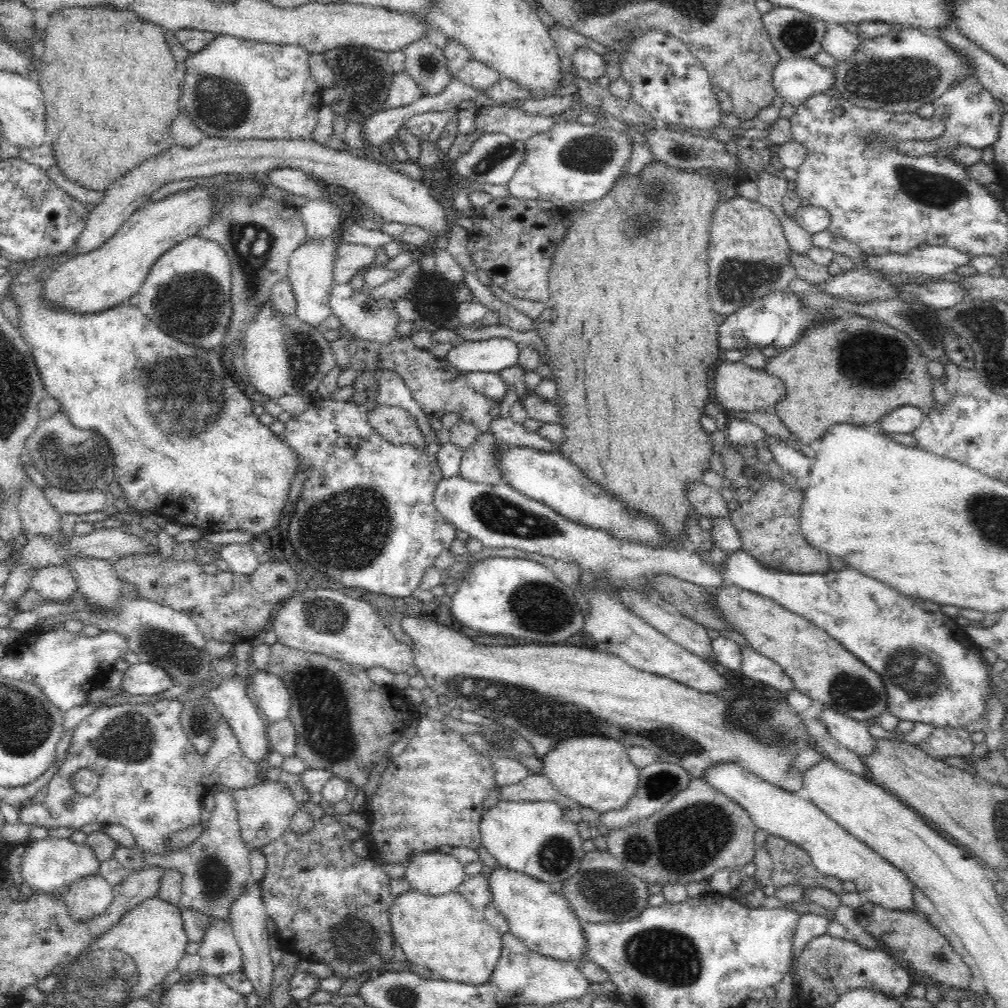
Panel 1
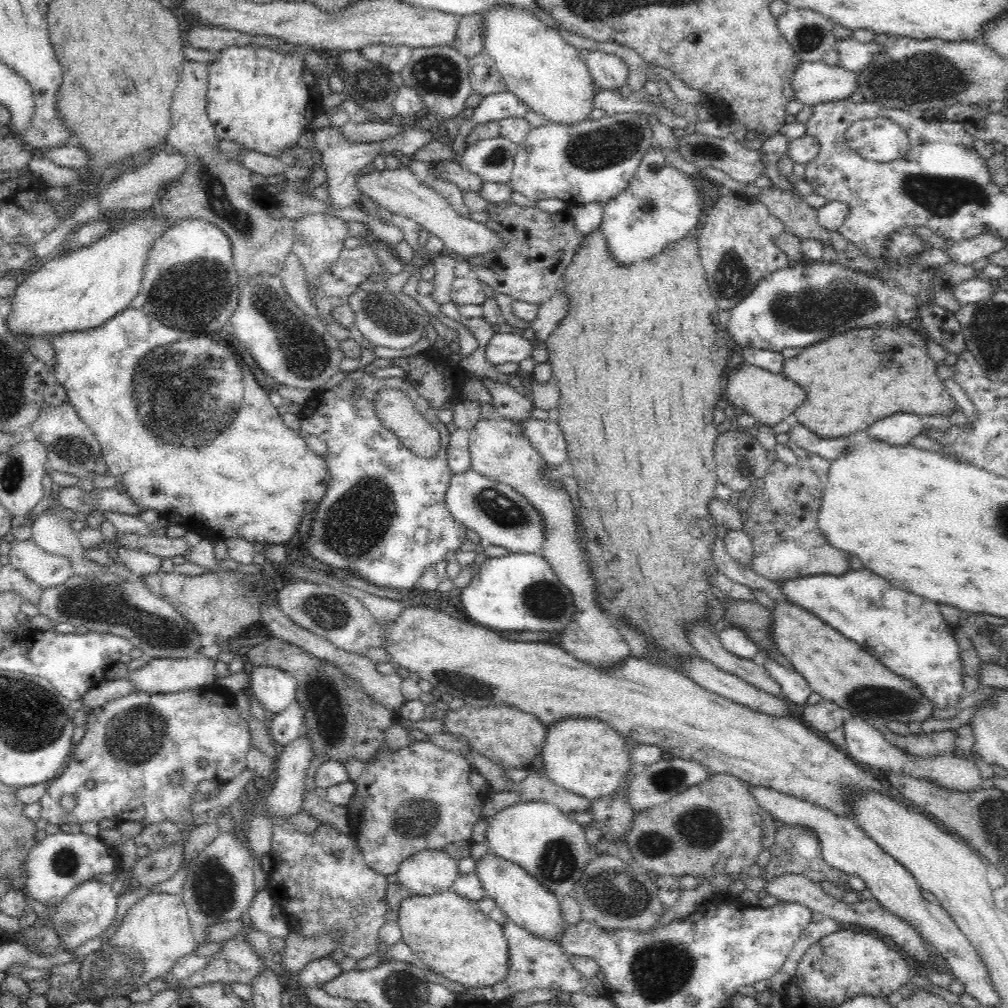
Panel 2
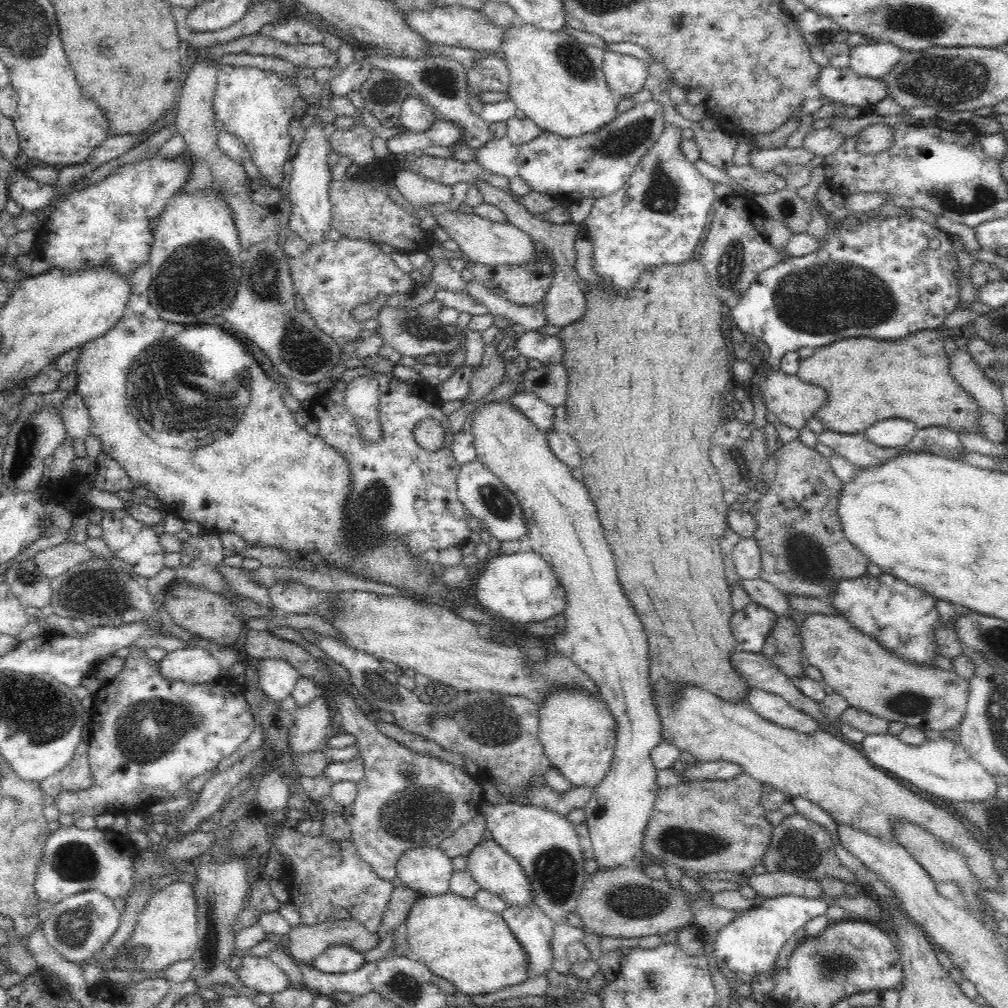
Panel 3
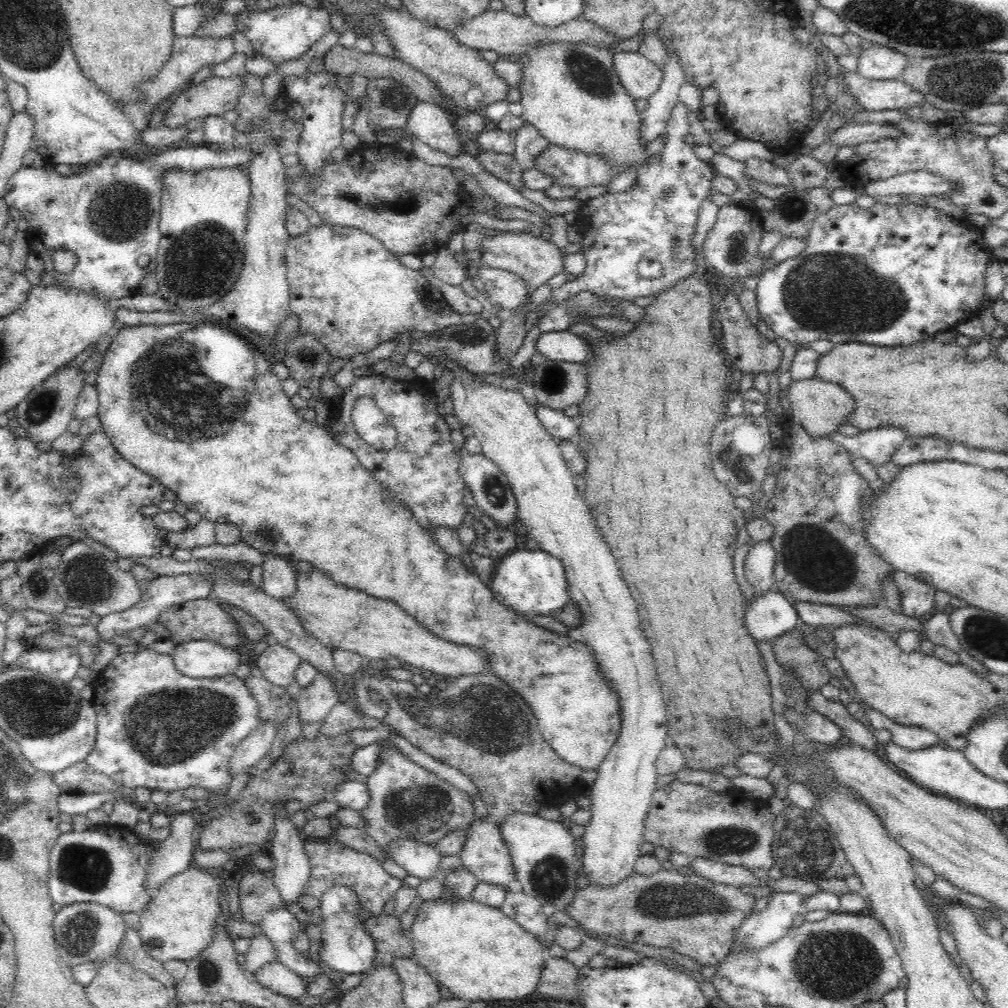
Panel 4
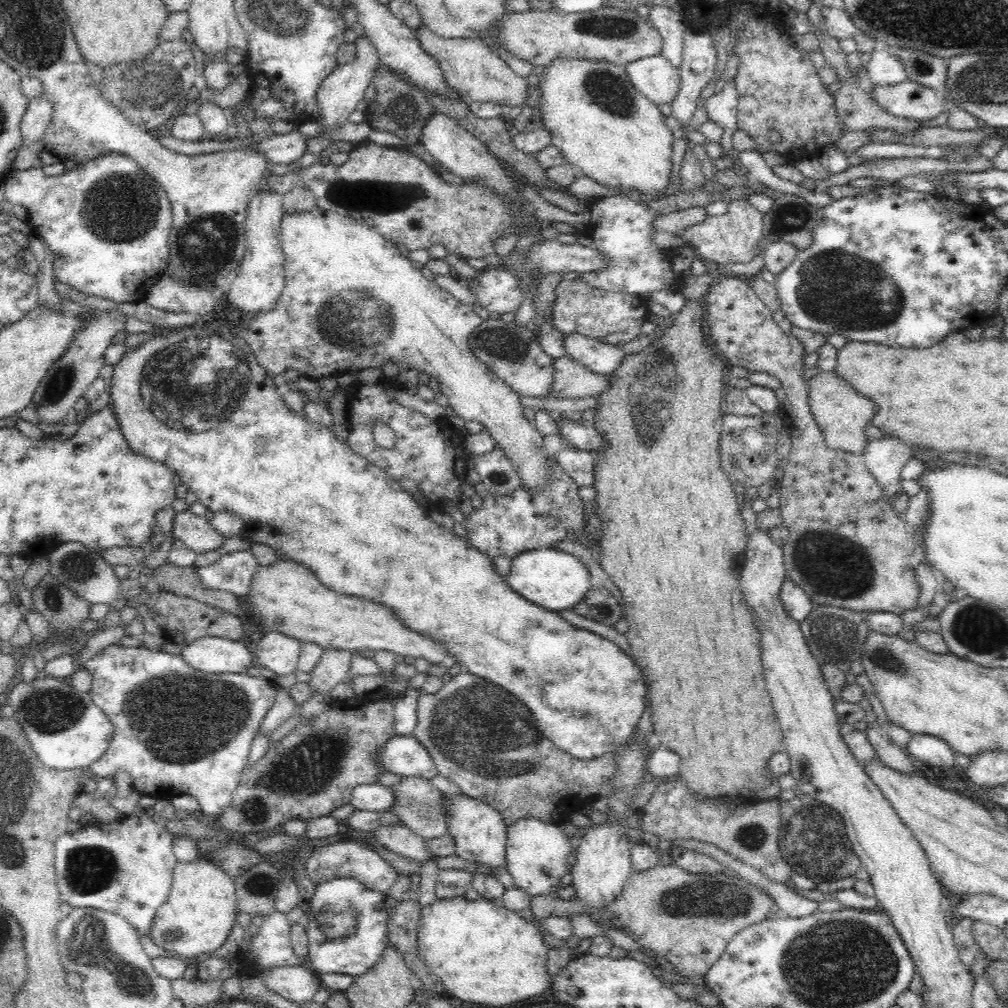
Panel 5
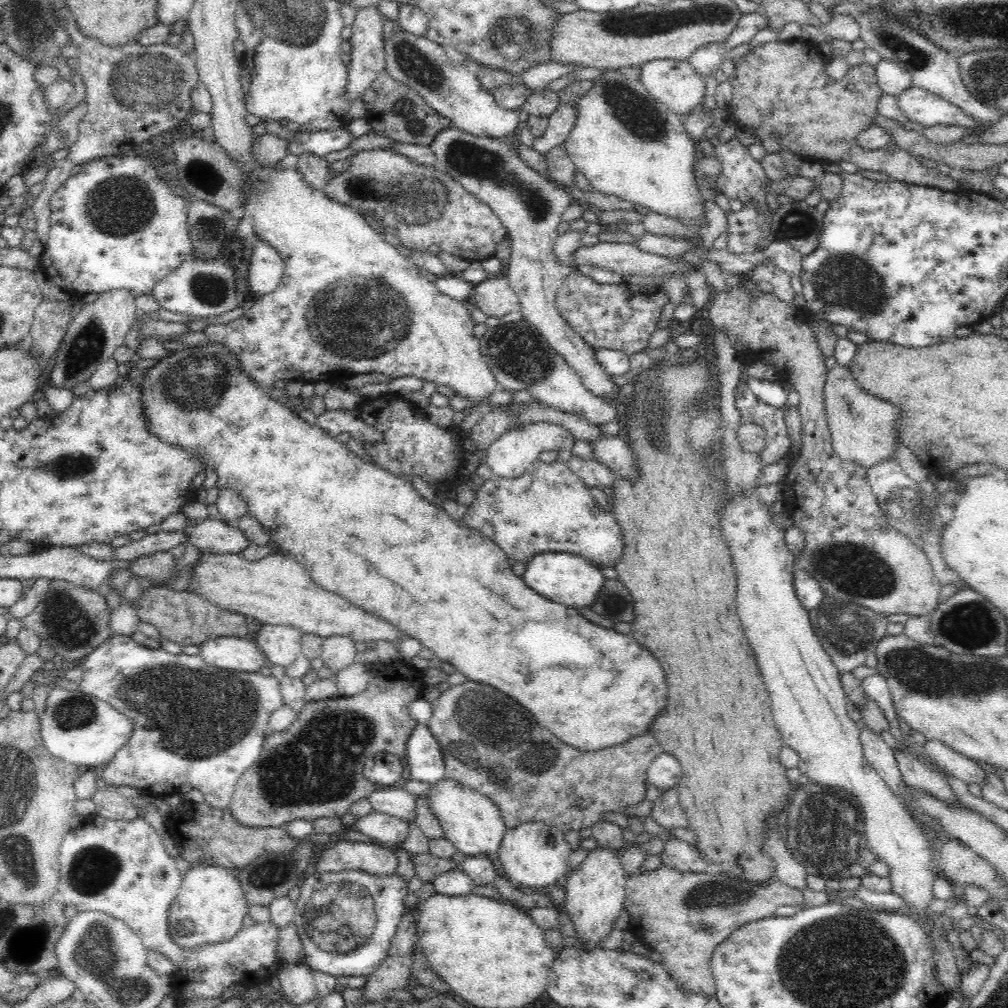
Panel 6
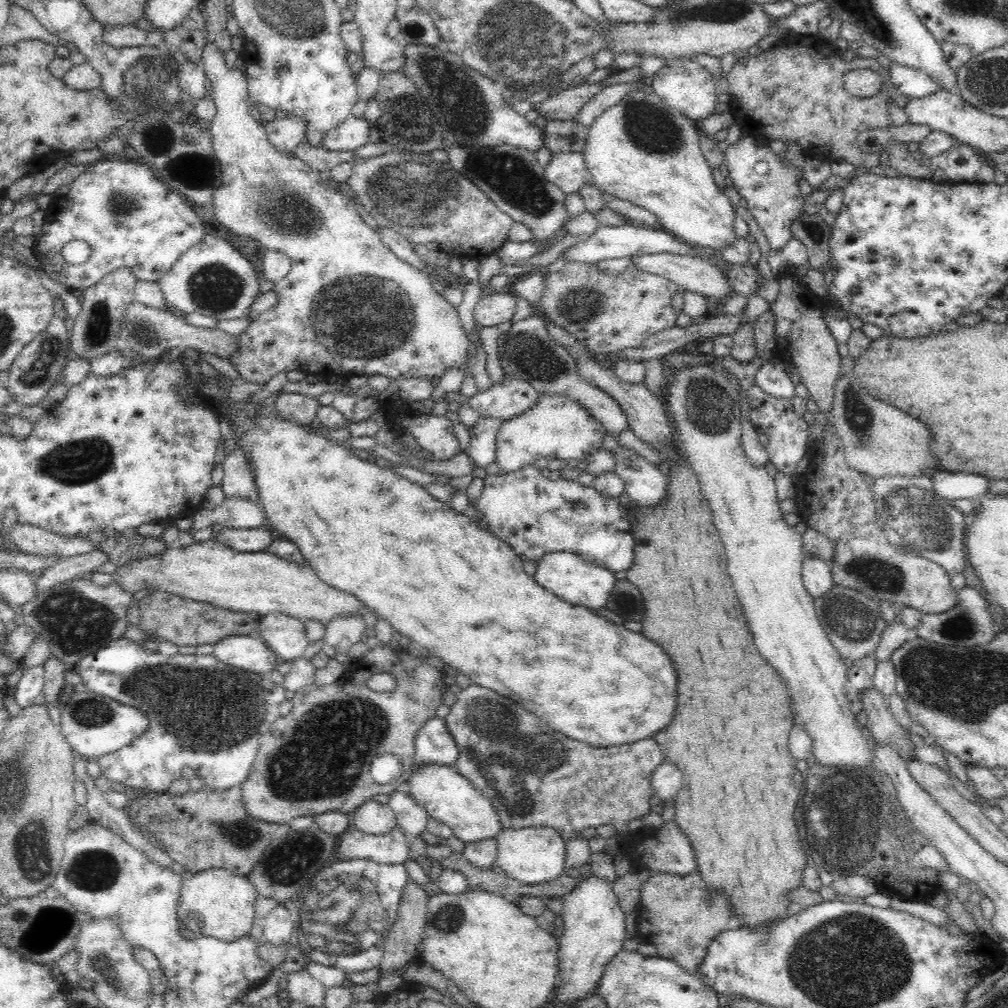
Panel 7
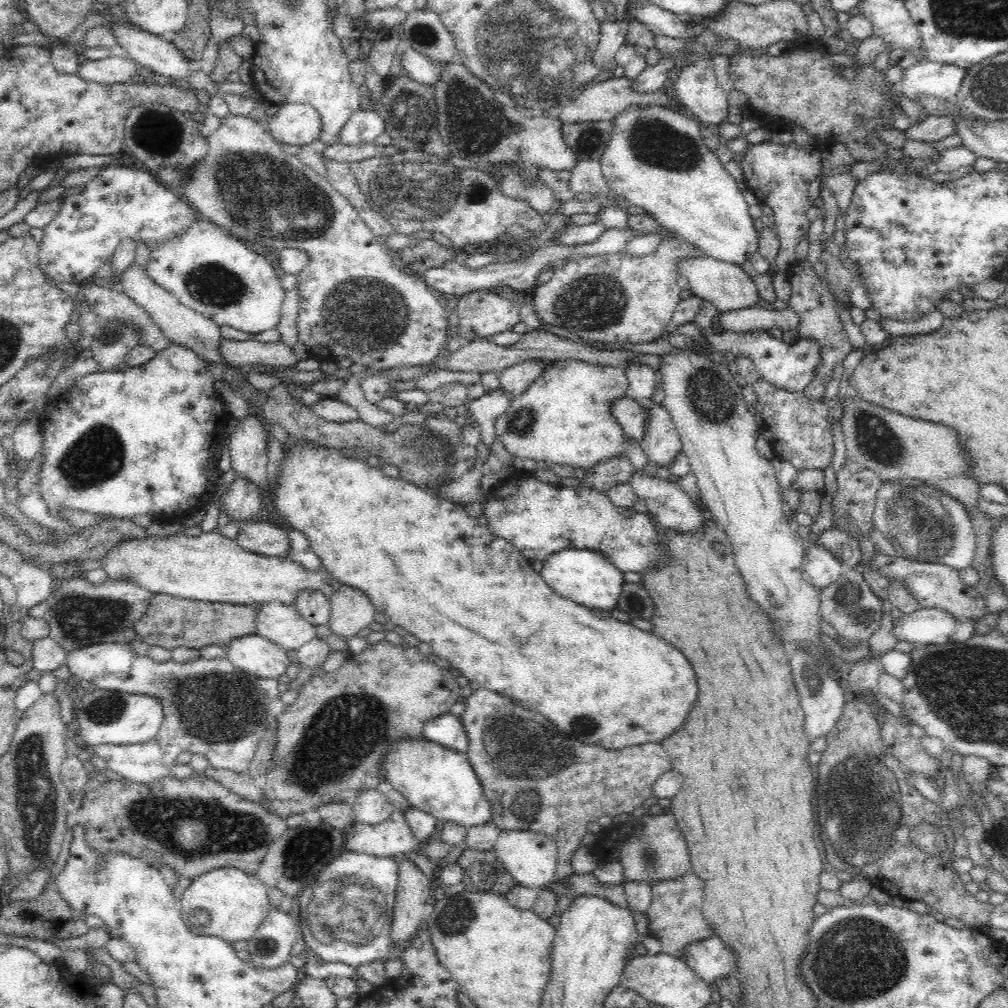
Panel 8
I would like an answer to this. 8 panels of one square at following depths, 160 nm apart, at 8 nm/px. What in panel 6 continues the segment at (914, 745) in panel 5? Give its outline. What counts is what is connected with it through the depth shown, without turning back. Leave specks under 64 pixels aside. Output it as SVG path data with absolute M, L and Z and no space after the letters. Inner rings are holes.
M936 739L926 740L921 744L921 748L924 756L932 759L952 776L958 777L967 784L975 782L980 785L980 782L984 782L985 770L980 768L976 761L952 750L943 742Z

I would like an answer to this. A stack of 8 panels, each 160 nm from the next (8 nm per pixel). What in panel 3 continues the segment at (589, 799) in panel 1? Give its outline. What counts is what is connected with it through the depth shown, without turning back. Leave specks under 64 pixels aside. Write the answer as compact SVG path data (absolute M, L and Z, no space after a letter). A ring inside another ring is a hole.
M554 689L539 706L539 741L544 755L550 759L551 768L556 770L571 783L573 787L588 786L594 788L609 771L617 741L615 718L602 697L588 695L582 689Z

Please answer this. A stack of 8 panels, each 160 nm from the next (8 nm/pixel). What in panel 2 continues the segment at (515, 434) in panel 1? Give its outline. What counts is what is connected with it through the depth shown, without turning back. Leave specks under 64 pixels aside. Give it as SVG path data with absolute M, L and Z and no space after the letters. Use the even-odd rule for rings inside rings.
M527 419L518 421L518 424L530 445L549 466L560 466L568 460L566 440L555 419L548 422Z

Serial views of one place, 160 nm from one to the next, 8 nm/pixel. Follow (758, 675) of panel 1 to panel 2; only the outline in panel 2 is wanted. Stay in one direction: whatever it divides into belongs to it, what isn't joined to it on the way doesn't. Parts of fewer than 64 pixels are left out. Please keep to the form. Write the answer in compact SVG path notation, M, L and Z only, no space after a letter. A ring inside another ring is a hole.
M769 658L764 659L762 667L766 669L768 677L780 685L783 696L787 696L790 702L794 702L794 704L806 702L806 698L810 694L810 687L802 675Z

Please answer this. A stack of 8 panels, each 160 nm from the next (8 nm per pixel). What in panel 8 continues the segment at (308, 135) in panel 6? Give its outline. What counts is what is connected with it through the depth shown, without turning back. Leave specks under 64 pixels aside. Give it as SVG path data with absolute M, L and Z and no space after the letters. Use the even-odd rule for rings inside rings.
M358 109L344 122L338 134L338 143L344 145L373 144L378 134L384 131L384 119L378 111Z

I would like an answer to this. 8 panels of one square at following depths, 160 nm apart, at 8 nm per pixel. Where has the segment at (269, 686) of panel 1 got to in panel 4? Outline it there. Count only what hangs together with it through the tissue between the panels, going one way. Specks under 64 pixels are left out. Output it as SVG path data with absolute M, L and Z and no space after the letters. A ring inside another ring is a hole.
M274 641L257 659L263 677L274 686L287 687L295 681L295 672L301 663L300 657Z

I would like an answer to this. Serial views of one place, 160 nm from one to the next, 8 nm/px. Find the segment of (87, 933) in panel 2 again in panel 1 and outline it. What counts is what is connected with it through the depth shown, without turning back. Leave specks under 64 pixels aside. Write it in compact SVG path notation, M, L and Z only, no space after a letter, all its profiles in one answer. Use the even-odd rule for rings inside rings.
M98 873L68 886L63 898L72 919L80 922L103 914L114 899L113 887Z

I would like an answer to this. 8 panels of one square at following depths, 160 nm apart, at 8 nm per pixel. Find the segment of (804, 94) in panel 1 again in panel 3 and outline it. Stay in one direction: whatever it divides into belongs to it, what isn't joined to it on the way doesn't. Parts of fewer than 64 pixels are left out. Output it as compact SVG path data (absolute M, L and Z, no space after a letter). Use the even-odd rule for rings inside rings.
M820 66L814 85L820 91L822 100L850 104L850 106L873 106L888 97L884 81L860 76L850 67Z

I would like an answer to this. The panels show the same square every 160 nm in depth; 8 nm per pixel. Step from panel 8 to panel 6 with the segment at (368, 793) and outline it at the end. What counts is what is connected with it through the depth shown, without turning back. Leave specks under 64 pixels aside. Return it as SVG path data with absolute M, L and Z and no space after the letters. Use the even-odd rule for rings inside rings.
M378 811L359 818L356 830L373 838L374 843L390 848L404 844L409 833L407 821Z

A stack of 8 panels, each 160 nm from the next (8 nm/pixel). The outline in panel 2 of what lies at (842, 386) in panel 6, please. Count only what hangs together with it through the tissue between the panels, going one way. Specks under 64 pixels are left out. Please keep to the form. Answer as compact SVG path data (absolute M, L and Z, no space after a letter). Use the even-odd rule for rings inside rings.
M744 363L728 374L728 384L724 392L728 404L732 404L738 412L752 416L758 427L773 427L774 425L791 420L794 408L804 403L806 392L798 385L785 378L781 373L774 374Z

